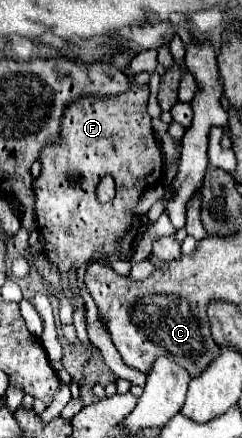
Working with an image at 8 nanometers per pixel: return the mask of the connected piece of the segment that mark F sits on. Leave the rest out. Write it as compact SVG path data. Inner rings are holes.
M133 76L129 78L131 78L129 90L117 96L79 96L73 102L69 102L61 118L59 138L43 146L39 156L43 170L41 170L41 176L33 182L35 200L37 200L35 202L37 226L45 236L45 256L53 264L57 264L57 268L61 270L63 290L69 300L73 300L73 294L67 282L69 268L83 266L93 252L103 252L107 260L117 260L117 254L115 254L117 240L125 234L125 230L131 228L131 222L133 222L133 216L129 216L129 210L137 204L143 190L163 180L163 158L153 136L151 116L147 114L149 86L139 86L137 82L133 82ZM107 174L115 178L117 194L111 204L97 204L95 186Z

